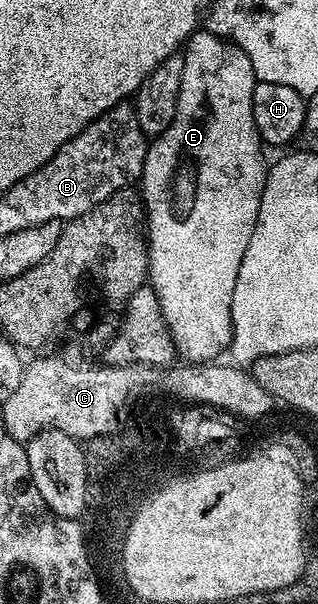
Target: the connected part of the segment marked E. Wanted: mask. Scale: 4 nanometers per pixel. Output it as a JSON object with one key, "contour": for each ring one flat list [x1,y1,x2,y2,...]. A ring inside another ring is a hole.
{"contour":[[197,31,188,38,183,50,184,74,182,75,182,91,178,91,178,111,174,115,174,123,166,127,166,131,155,138,148,146,148,154,144,160,142,174,142,196,146,214,146,236,148,239,148,279,162,307,164,322,172,341,176,344,177,354,192,363,208,363,211,357,227,350,232,344,232,300,234,299,234,283,238,279,238,267,242,267,242,255,246,255,246,247,250,247,250,235,254,235,254,227,258,219,258,207,262,203,264,180,268,174,263,153,265,146,260,140,260,132,254,123,254,87,256,76,250,59,235,43,207,31]]}

